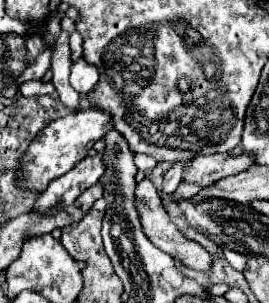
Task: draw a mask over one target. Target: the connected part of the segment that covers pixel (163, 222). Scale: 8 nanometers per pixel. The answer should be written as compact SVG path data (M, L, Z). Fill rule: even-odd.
M142 179L142 181L136 185L134 199L136 199L134 205L136 205L138 215L140 215L142 231L146 231L146 237L148 237L156 247L160 247L162 251L166 251L168 255L172 255L174 259L178 259L178 261L184 263L186 267L192 267L192 269L196 269L196 271L200 271L200 273L210 271L210 263L212 263L210 253L208 253L202 245L198 245L198 243L186 239L186 237L176 229L176 225L170 223L170 217L168 217L164 205L162 205L162 199L160 199L156 187L154 187L148 179Z

